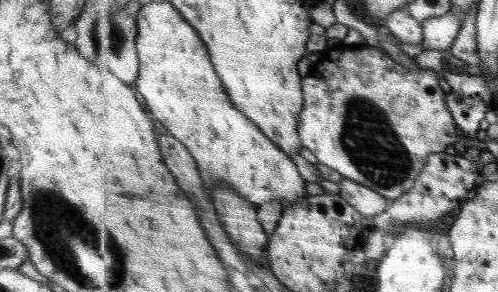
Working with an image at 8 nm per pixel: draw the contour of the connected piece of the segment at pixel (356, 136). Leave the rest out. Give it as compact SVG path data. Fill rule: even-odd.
M331 44L324 56L331 60L337 60L337 62L327 62L317 74L309 74L305 77L304 97L307 102L305 103L304 114L301 115L300 120L300 135L304 140L304 146L311 150L322 164L337 170L344 177L365 184L369 189L379 192L385 199L396 201L397 198L405 196L415 186L416 180L420 178L421 173L429 162L428 158L432 154L445 152L449 146L461 140L459 125L446 103L448 94L445 93L442 87L439 90L431 90L429 88L431 84L427 84L427 69L418 68L413 70L401 66L389 54L385 54L383 49L379 50L379 47L366 45L363 46L363 50L347 50L343 56L341 56L341 51L341 44Z

